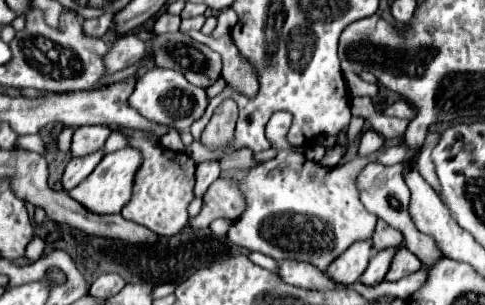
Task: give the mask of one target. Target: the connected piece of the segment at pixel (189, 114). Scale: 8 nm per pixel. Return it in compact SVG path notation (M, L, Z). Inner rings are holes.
M151 68L143 76L139 76L133 94L129 96L127 104L135 108L143 118L155 124L163 124L169 128L175 128L177 132L185 132L195 120L201 118L201 114L207 108L207 94L203 88L191 86L183 74L175 70L165 70L165 68Z

